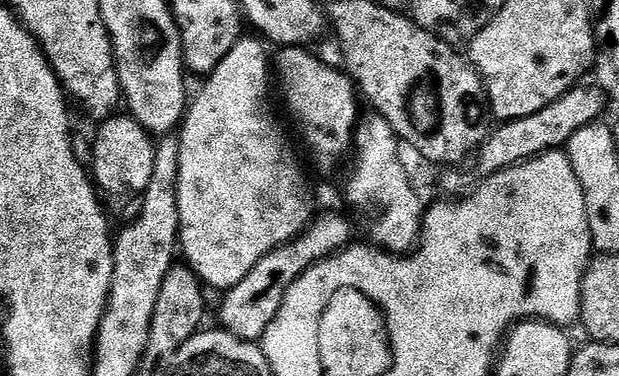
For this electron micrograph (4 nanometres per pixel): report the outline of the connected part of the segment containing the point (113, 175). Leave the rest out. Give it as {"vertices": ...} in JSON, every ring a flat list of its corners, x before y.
{"vertices":[[112,114,98,124,99,132,95,135,95,144,91,147,89,171,93,183,104,196,135,196,147,190,150,178,153,177,156,140,148,134,130,114]]}

